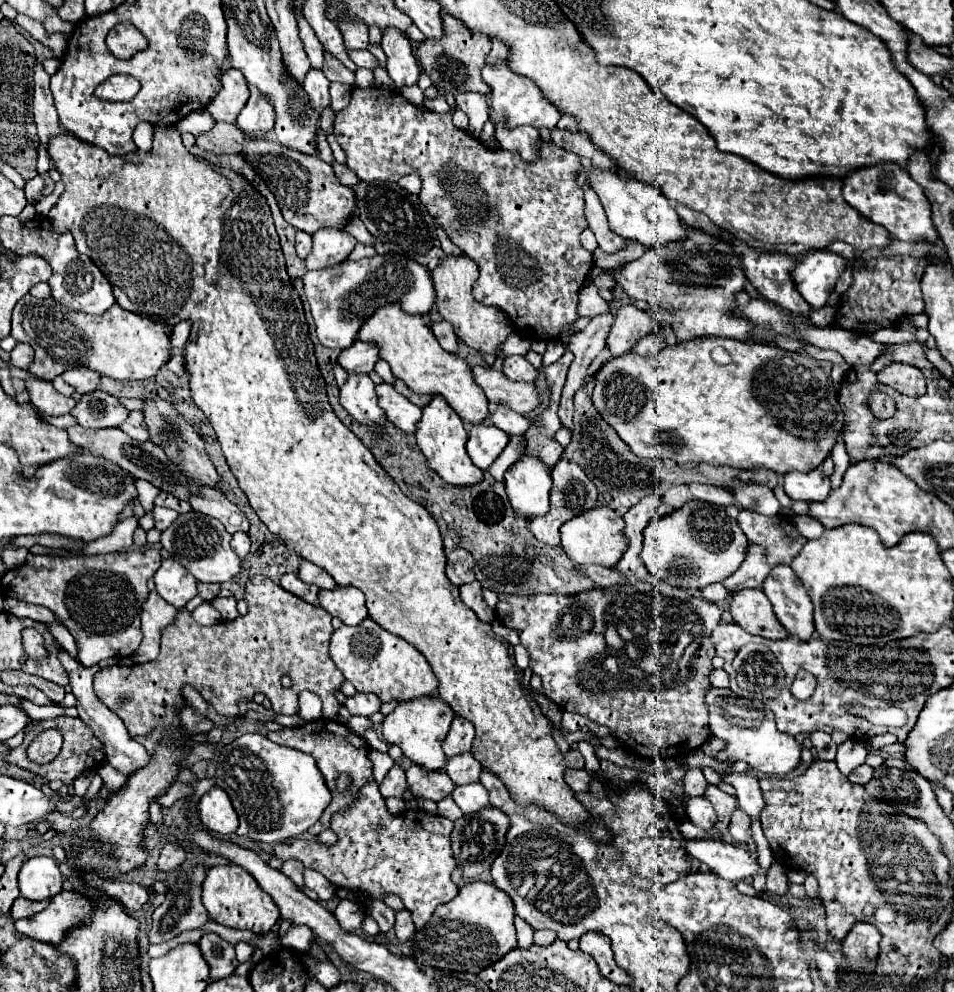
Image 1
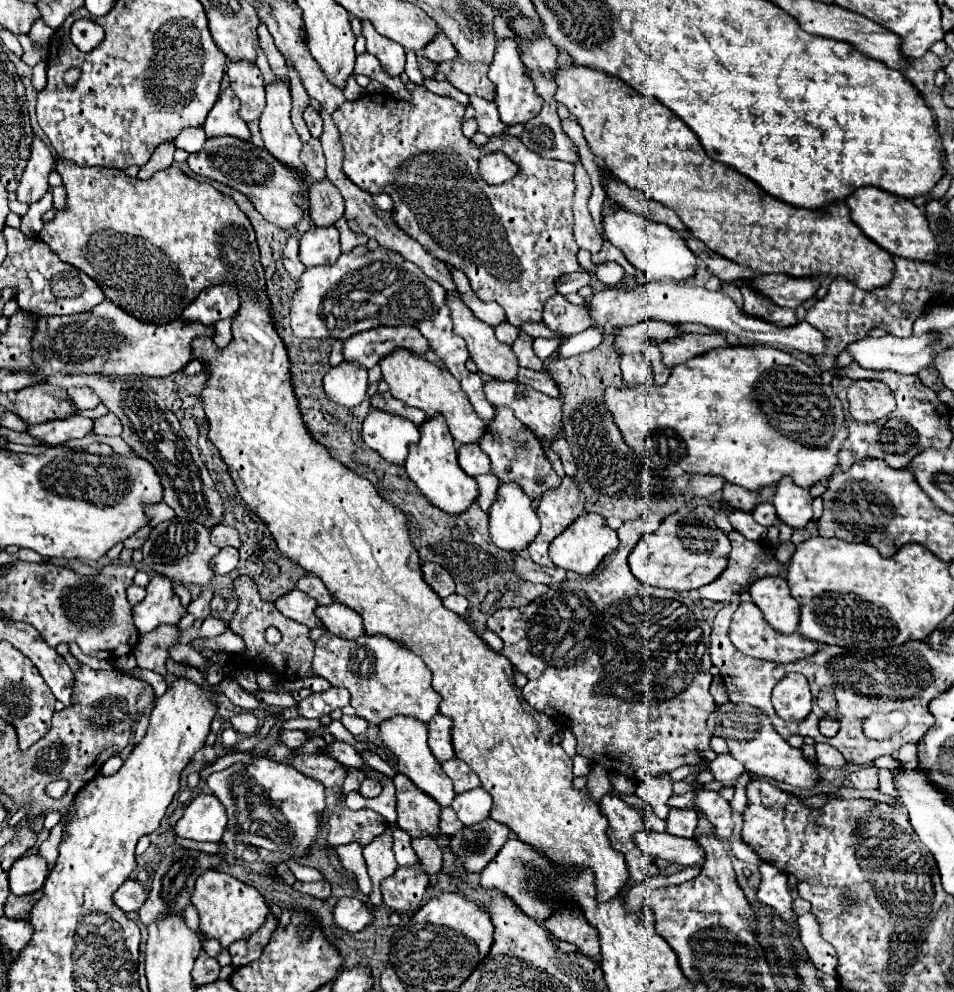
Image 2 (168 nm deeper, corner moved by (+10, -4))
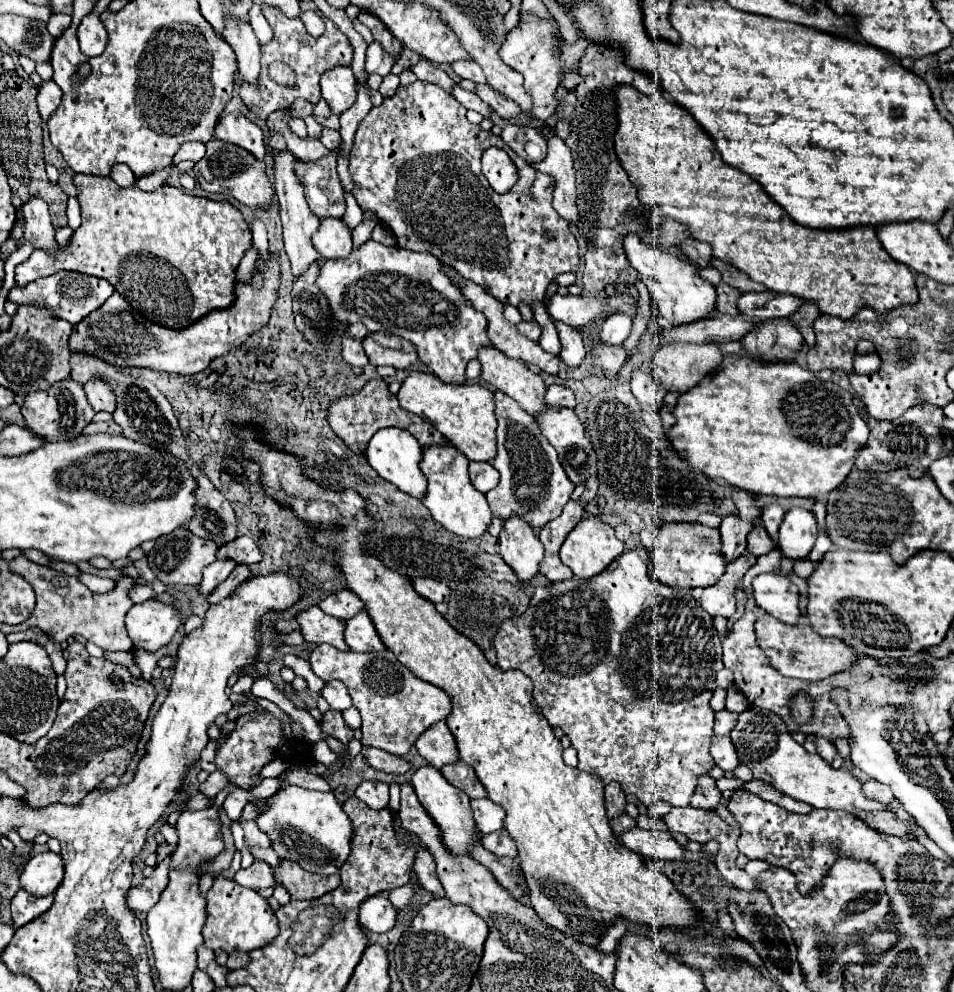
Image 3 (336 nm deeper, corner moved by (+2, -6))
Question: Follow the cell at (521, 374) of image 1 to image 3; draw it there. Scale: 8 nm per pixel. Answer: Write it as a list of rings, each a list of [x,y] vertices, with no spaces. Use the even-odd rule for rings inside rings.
[[[552,384],[546,388],[544,400],[548,406],[566,406],[566,408],[574,408],[576,400],[574,400],[574,392],[566,386],[560,384]]]

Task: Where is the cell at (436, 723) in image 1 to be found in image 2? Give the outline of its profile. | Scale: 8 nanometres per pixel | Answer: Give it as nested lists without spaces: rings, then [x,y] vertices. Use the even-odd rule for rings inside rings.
[[[398,716],[398,718],[390,718],[390,720],[384,720],[380,724],[380,738],[382,738],[382,744],[386,748],[390,748],[398,760],[398,772],[402,772],[404,776],[408,776],[416,788],[420,788],[424,794],[428,794],[430,798],[434,798],[440,808],[446,808],[452,804],[454,800],[454,788],[452,788],[452,780],[444,774],[440,762],[434,758],[434,754],[428,750],[428,726],[416,718],[404,718],[404,716]]]

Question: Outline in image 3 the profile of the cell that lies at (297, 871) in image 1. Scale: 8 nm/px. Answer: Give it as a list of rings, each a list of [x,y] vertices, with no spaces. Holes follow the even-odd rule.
[[[240,950],[232,952],[230,958],[228,958],[228,964],[226,964],[226,966],[228,966],[230,970],[238,970],[238,968],[248,966],[248,954],[244,954],[244,952],[240,952]]]

